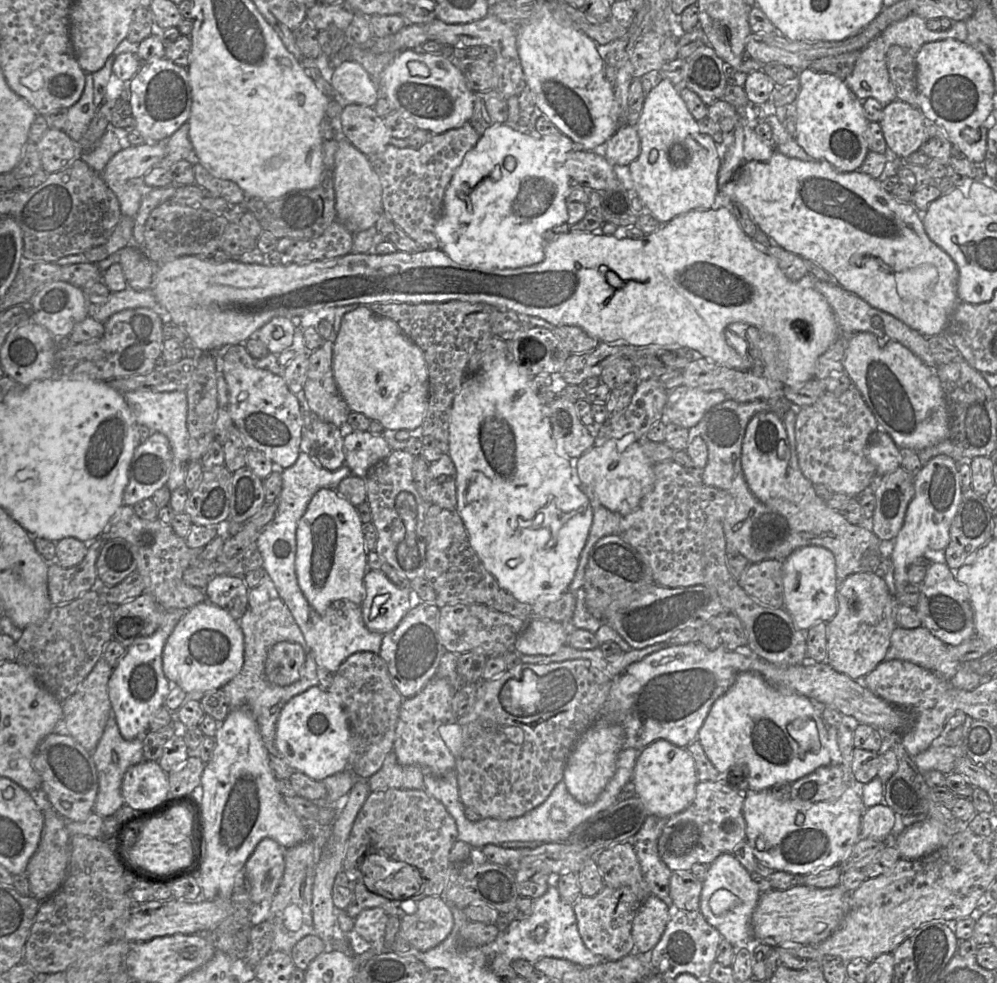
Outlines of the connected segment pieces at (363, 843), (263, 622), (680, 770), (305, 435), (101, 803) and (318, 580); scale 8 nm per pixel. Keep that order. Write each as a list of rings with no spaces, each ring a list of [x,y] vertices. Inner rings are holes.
[[[389,788],[370,792],[361,807],[347,841],[343,871],[354,884],[354,896],[345,909],[355,919],[364,909],[381,908],[389,916],[403,917],[410,914],[423,898],[443,897],[451,871],[449,852],[457,839],[457,826],[444,805],[423,790]],[[371,854],[379,854],[391,860],[405,862],[416,867],[422,878],[417,894],[399,901],[384,898],[371,891],[364,882],[362,863]]]
[[[277,596],[268,602],[247,609],[239,620],[244,636],[244,661],[241,671],[227,684],[221,687],[228,702],[229,710],[249,710],[253,716],[263,745],[269,755],[281,757],[275,746],[276,723],[283,706],[294,696],[297,696],[313,686],[318,686],[317,664],[313,653],[309,650],[304,636],[296,624],[291,612]],[[278,642],[294,642],[303,648],[305,661],[300,669],[299,679],[288,686],[271,684],[265,676],[265,662],[269,649]]]
[[[657,740],[640,750],[636,760],[632,781],[635,785],[636,796],[644,803],[648,815],[670,818],[688,808],[695,799],[698,779],[694,758],[686,748],[673,745],[667,740]]]
[[[300,397],[303,415],[300,451],[308,454],[323,468],[335,471],[345,464],[343,437],[346,429],[322,421]]]
[[[111,709],[111,715],[107,720],[107,723],[104,728],[104,732],[96,748],[91,753],[91,757],[96,766],[97,776],[98,776],[98,793],[94,803],[93,812],[98,814],[102,818],[112,816],[120,807],[124,805],[124,800],[121,795],[121,784],[126,770],[130,766],[136,765],[144,760],[142,736],[139,736],[133,740],[125,740],[120,734],[117,722],[115,720],[114,713]]]
[[[320,489],[298,523],[296,544],[298,584],[307,602],[317,613],[324,614],[338,600],[361,605],[366,597],[364,575],[369,568],[363,523],[355,506],[334,489]]]

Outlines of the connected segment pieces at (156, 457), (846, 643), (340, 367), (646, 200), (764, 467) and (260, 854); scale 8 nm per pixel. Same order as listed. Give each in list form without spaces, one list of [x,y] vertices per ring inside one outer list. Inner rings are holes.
[[[153,432],[133,454],[129,466],[129,482],[123,494],[123,503],[134,507],[139,501],[151,499],[153,494],[166,486],[173,463],[173,454],[168,438]]]
[[[862,571],[846,577],[837,591],[837,612],[827,623],[826,663],[852,680],[861,680],[872,672],[884,660],[892,632],[898,626],[895,618],[896,602],[891,593],[891,583],[888,584],[883,575]]]
[[[363,305],[346,313],[342,317],[340,330],[333,343],[332,370],[339,392],[351,412],[362,413],[369,420],[376,420],[381,423],[387,430],[408,430],[409,432],[414,432],[422,425],[428,407],[429,377],[426,361],[422,350],[402,332],[398,324],[393,320],[376,315],[367,305]]]
[[[666,78],[646,95],[636,124],[640,138],[640,154],[630,163],[629,173],[646,212],[661,224],[692,211],[712,208],[718,194],[718,173],[721,165],[714,140],[700,132],[679,89]]]
[[[773,411],[756,413],[746,427],[741,465],[748,487],[763,503],[782,494],[789,460],[789,441],[782,419]]]
[[[270,838],[262,839],[244,866],[246,889],[252,903],[271,900],[284,874],[284,848]]]

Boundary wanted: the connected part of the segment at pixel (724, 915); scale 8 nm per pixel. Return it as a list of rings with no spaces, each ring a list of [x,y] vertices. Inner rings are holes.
[[[733,853],[719,855],[709,866],[702,882],[699,910],[707,923],[719,931],[722,938],[736,950],[749,948],[755,943],[752,933],[752,915],[761,893],[751,874],[735,858]]]

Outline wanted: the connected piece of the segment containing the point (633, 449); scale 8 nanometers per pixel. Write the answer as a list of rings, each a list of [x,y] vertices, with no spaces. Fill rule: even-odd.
[[[634,434],[620,439],[609,439],[600,446],[593,446],[578,460],[578,476],[596,494],[601,504],[612,512],[626,516],[638,508],[642,498],[652,489],[655,481],[652,462],[643,452],[640,440]]]

